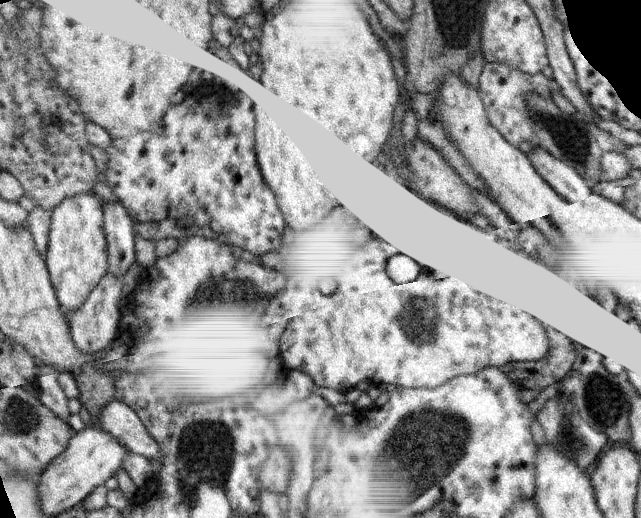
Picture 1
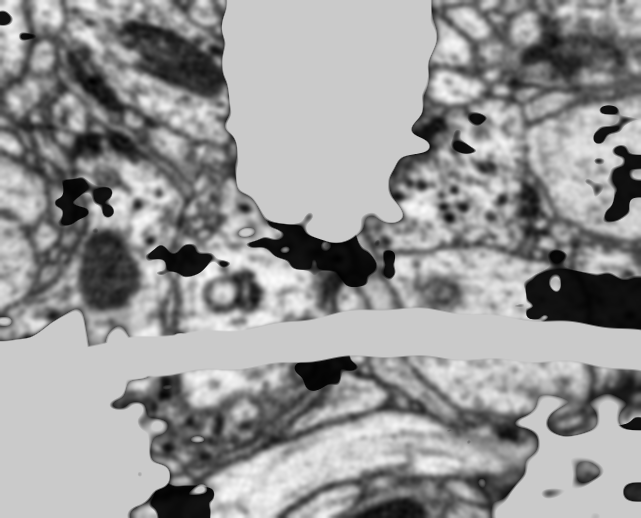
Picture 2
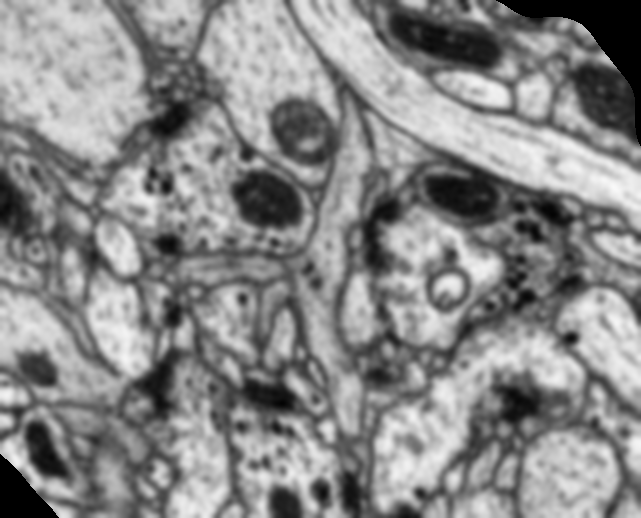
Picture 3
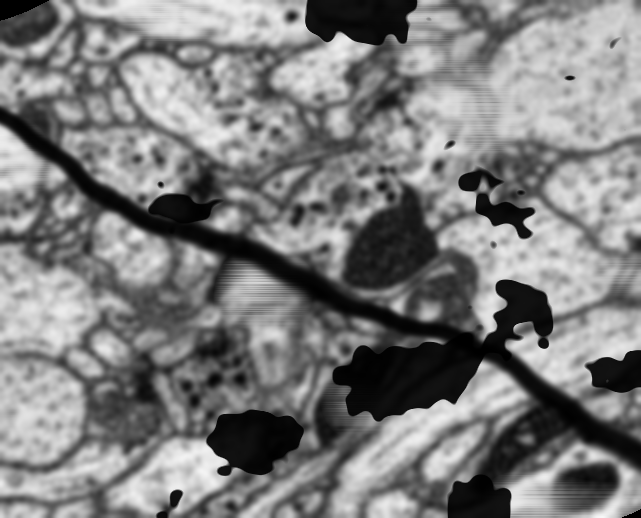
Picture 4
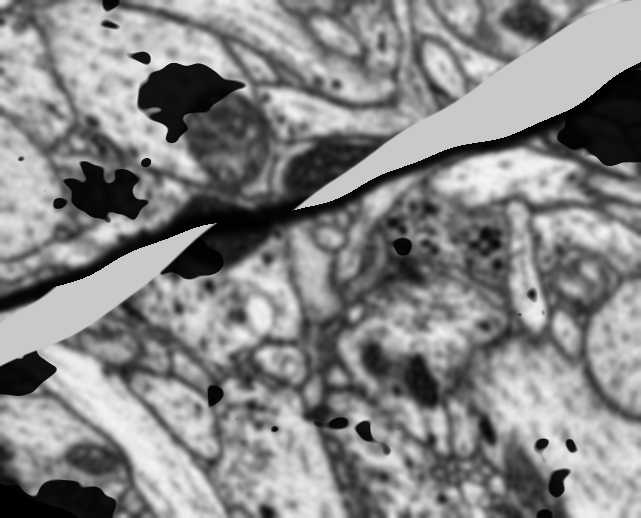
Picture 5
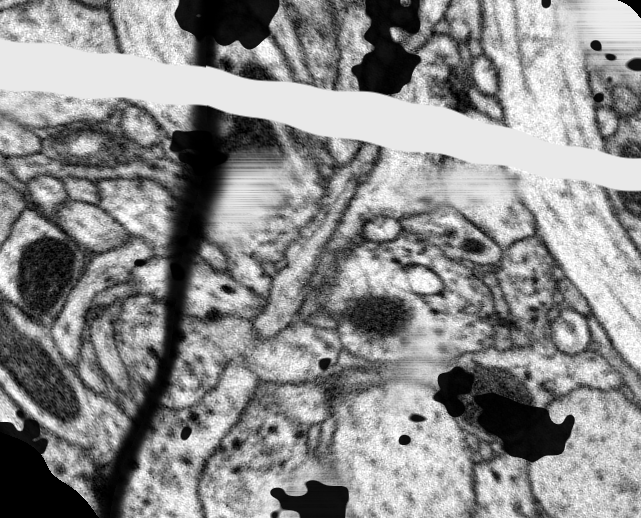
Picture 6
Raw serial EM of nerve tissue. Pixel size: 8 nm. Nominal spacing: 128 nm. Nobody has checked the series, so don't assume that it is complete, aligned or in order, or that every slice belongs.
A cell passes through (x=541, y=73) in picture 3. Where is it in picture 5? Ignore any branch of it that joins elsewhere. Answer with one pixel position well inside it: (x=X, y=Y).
(x=440, y=66)

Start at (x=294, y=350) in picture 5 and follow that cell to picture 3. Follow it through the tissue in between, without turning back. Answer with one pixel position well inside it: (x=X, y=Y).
(x=317, y=402)

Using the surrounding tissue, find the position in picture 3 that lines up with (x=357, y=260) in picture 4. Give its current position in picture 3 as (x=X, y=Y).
(x=284, y=226)

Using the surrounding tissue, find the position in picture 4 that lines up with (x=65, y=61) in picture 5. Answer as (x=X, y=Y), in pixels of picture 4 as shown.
(x=588, y=236)

